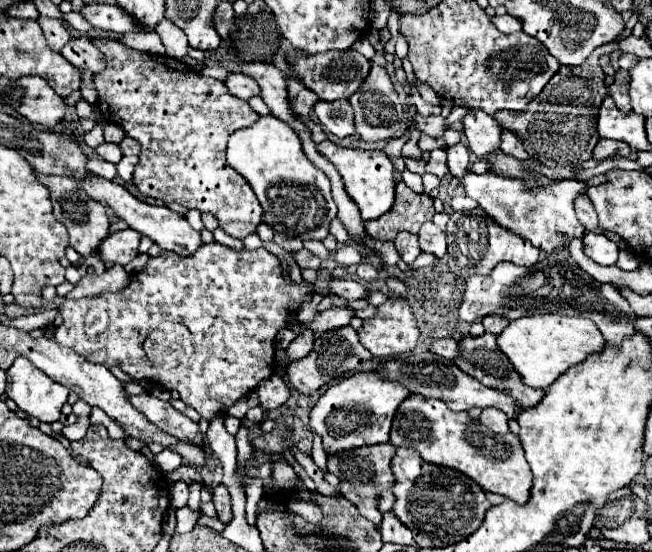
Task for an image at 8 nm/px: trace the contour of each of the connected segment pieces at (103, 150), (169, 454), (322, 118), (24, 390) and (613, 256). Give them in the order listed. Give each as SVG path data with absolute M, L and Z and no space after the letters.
M102 143L102 145L96 149L96 153L98 153L104 161L110 161L110 163L118 163L118 161L122 159L122 151L120 151L120 147L114 145L114 143Z
M164 449L162 452L155 455L154 463L163 477L167 479L170 473L182 465L183 459L179 454L169 449Z
M336 99L330 103L318 101L314 105L314 113L328 133L340 139L354 135L354 109L348 99Z
M16 359L6 371L6 395L26 415L44 423L60 419L60 409L68 399L68 389L54 383L46 373L38 371L30 361Z
M586 231L582 241L586 255L596 263L614 265L618 261L618 247L606 235L600 235L598 231Z

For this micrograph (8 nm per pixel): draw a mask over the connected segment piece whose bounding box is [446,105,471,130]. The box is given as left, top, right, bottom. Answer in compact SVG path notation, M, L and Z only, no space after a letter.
M453 105L451 113L446 118L446 130L450 128L450 126L455 121L460 121L463 117L471 110L471 107L468 105Z

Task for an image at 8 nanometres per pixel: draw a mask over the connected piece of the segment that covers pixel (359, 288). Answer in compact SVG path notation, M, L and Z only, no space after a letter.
M332 279L328 283L328 291L332 295L338 295L342 299L352 301L352 299L364 299L368 289L364 285L360 285L360 283L356 283L356 281L352 281L352 279Z

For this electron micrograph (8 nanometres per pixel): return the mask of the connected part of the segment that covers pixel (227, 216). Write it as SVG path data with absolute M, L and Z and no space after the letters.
M94 39L94 45L104 53L106 57L106 69L102 73L96 73L94 75L94 85L96 85L96 91L98 91L98 109L104 117L104 121L108 123L116 123L120 125L128 137L136 139L140 143L140 161L136 163L136 169L134 169L134 185L138 187L138 191L144 195L144 197L152 197L152 199L158 199L162 203L180 203L184 205L186 209L198 209L198 211L208 211L212 213L218 223L220 223L220 229L224 233L228 233L230 237L236 237L236 239L244 239L248 237L250 233L256 231L256 227L260 225L262 221L262 207L256 199L256 195L250 191L250 185L244 183L244 179L240 179L240 175L226 163L226 143L228 143L228 137L236 131L236 129L242 129L242 127L250 127L256 119L258 119L258 113L250 109L250 105L242 99L234 99L228 91L226 91L226 85L218 79L212 79L212 77L206 77L206 75L200 75L196 71L192 71L186 63L178 61L178 59L172 59L172 57L166 57L166 55L150 55L150 53L142 53L142 51L134 51L118 41L112 41L112 39Z

